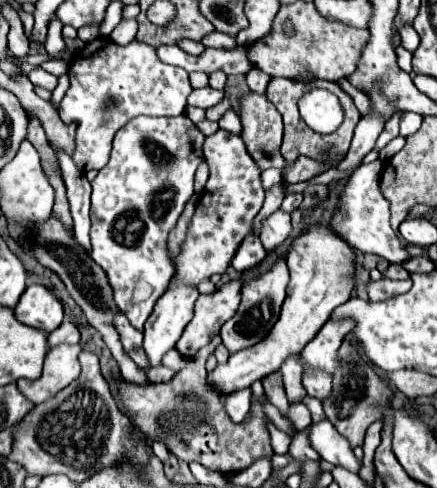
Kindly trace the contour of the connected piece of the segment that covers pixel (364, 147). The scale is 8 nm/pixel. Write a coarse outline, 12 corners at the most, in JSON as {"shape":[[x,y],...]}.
{"shape":[[372,94],[374,114],[360,118],[338,170],[352,174],[374,148],[396,108]]}

